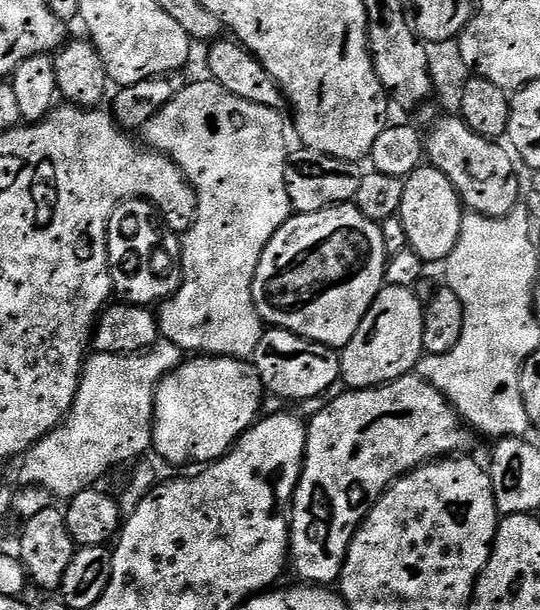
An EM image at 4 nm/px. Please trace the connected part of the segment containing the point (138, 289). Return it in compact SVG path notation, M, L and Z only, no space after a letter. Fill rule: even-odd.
M145 229L138 235L109 238L109 274L113 276L113 288L116 296L126 305L156 306L166 301L181 286L181 242L178 234L165 231L162 235L157 229Z

